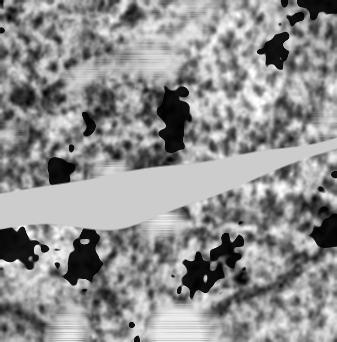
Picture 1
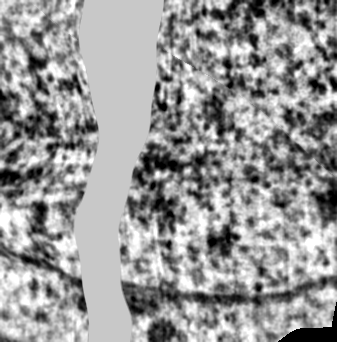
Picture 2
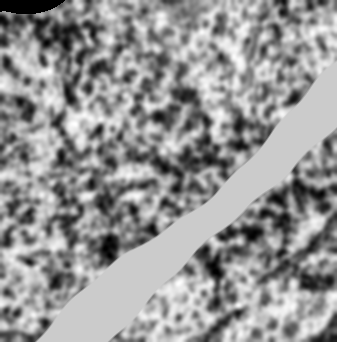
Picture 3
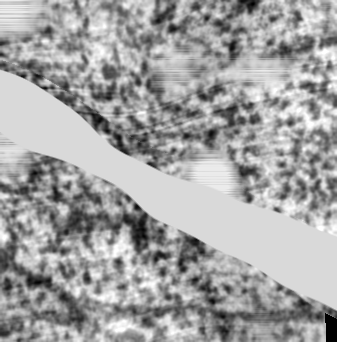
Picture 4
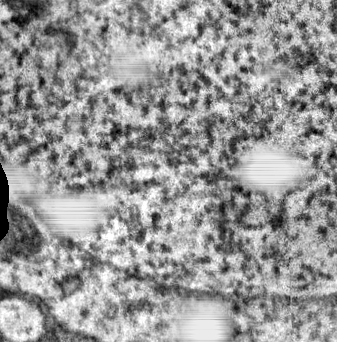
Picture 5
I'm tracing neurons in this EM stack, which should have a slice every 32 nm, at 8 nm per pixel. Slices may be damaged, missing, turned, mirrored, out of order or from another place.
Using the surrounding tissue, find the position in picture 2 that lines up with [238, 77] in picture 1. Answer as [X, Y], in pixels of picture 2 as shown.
[34, 74]

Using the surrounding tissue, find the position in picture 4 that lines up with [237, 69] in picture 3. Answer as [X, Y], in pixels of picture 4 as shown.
[56, 49]

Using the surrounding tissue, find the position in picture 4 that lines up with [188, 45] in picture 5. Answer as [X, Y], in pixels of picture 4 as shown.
[166, 51]

